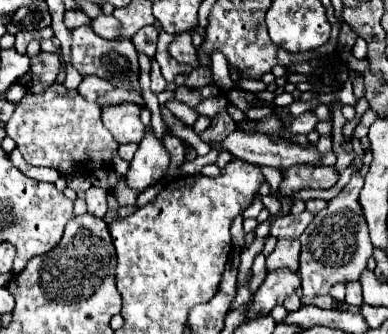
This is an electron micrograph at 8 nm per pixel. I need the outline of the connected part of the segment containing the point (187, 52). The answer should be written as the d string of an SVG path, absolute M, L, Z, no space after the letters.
M178 33L176 39L170 43L168 49L170 49L170 55L172 55L178 63L186 63L186 65L198 67L196 47L194 47L194 43L192 43L190 33Z

